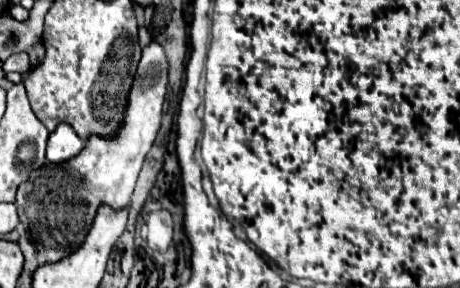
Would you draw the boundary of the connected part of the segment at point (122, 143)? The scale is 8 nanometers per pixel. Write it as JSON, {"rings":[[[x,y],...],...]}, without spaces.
{"rings":[[[152,42],[142,52],[142,60],[128,94],[124,118],[114,134],[90,134],[86,146],[78,156],[62,164],[48,162],[36,168],[30,178],[20,184],[16,194],[18,216],[38,254],[42,254],[46,262],[58,262],[82,246],[102,204],[110,206],[114,212],[120,212],[130,202],[142,162],[152,148],[152,142],[160,128],[162,104],[168,84],[166,72],[166,56],[162,48]]]}

